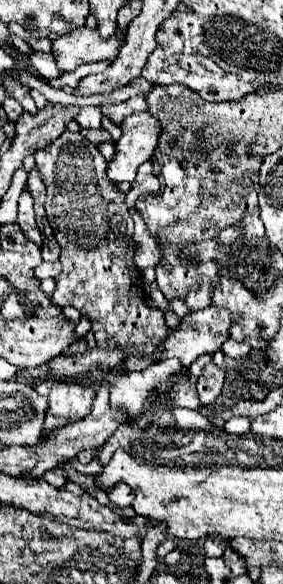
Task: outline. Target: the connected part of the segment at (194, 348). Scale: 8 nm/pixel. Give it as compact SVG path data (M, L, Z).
M209 305L207 309L201 309L201 311L195 311L195 313L189 313L181 319L179 327L171 333L171 337L167 337L167 341L161 347L161 353L155 353L155 355L145 355L145 357L127 357L125 363L119 365L119 369L123 371L141 371L145 369L147 365L159 361L159 359L169 359L169 357L177 357L181 361L181 365L191 365L197 357L205 355L205 353L215 353L221 349L221 345L225 343L225 339L229 339L229 329L231 329L231 313L227 313L227 309L223 307L215 307L215 305Z

